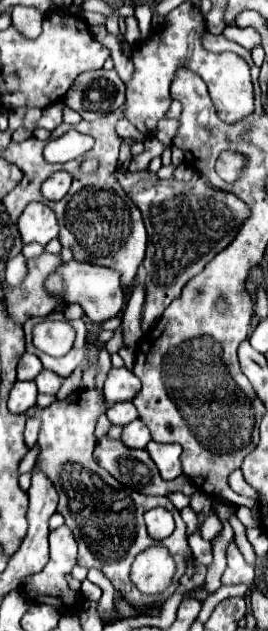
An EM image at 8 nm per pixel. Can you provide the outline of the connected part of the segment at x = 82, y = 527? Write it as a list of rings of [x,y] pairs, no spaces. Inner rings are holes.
[[[83,389],[83,391],[73,391],[67,399],[57,399],[45,409],[35,405],[25,413],[25,417],[37,417],[41,421],[39,455],[35,461],[35,471],[45,473],[49,481],[57,487],[57,493],[59,493],[57,513],[65,517],[65,525],[73,531],[75,541],[79,543],[79,565],[87,569],[97,567],[99,571],[103,571],[111,579],[115,589],[131,605],[139,607],[159,599],[165,601],[167,597],[171,597],[179,585],[179,577],[185,573],[185,567],[193,561],[193,555],[187,545],[185,523],[179,511],[171,505],[167,497],[147,497],[121,485],[115,477],[111,477],[105,469],[101,469],[99,463],[93,459],[95,423],[107,409],[109,405],[99,389]],[[159,505],[165,509],[171,509],[177,523],[173,535],[161,541],[161,545],[169,549],[177,571],[171,585],[163,593],[145,595],[133,585],[133,581],[129,579],[129,571],[131,571],[133,559],[141,551],[159,543],[147,535],[145,523],[143,523],[143,513]]]

